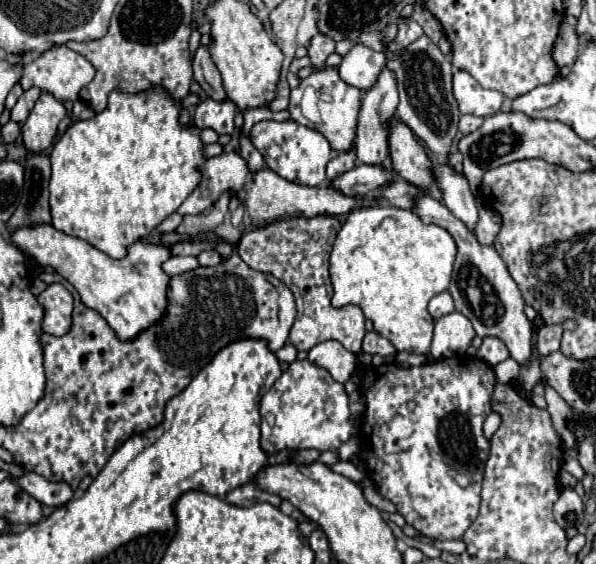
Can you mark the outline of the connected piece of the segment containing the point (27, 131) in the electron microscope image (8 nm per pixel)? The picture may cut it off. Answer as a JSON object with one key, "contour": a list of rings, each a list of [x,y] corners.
{"contour":[[[41,93],[21,129],[25,149],[29,153],[43,153],[45,149],[49,149],[55,141],[57,127],[63,117],[65,117],[63,103],[49,93]]]}

